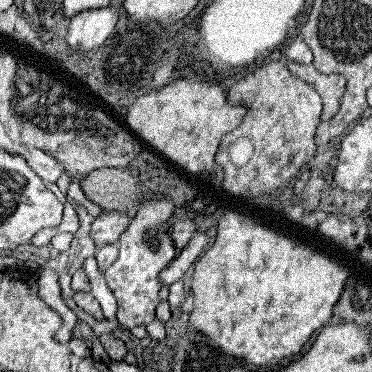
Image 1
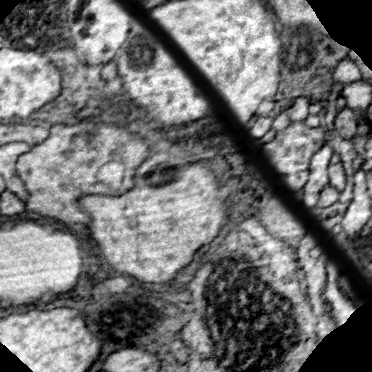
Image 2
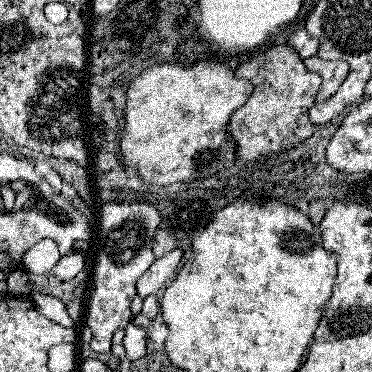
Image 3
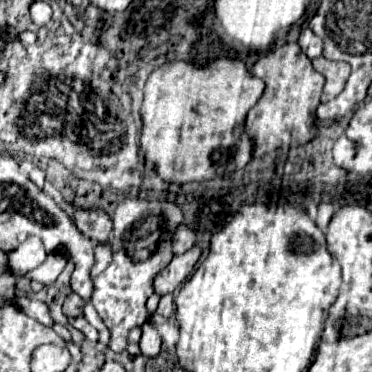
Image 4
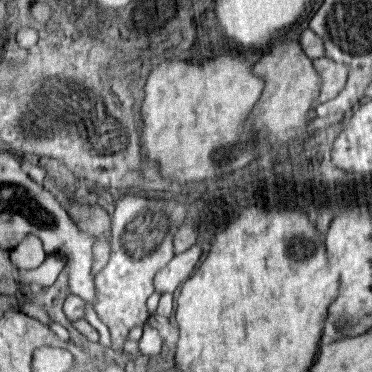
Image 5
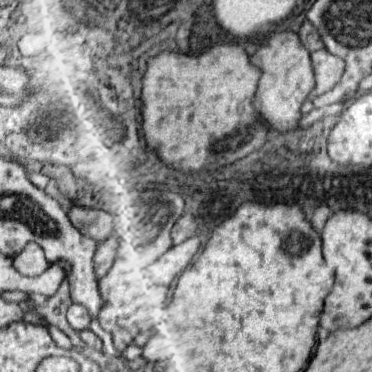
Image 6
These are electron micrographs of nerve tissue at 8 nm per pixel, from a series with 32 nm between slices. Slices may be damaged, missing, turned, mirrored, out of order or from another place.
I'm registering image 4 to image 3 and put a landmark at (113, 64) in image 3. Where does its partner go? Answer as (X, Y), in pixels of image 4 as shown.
(128, 63)

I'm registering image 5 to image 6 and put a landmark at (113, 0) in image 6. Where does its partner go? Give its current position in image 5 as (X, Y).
(116, 7)

